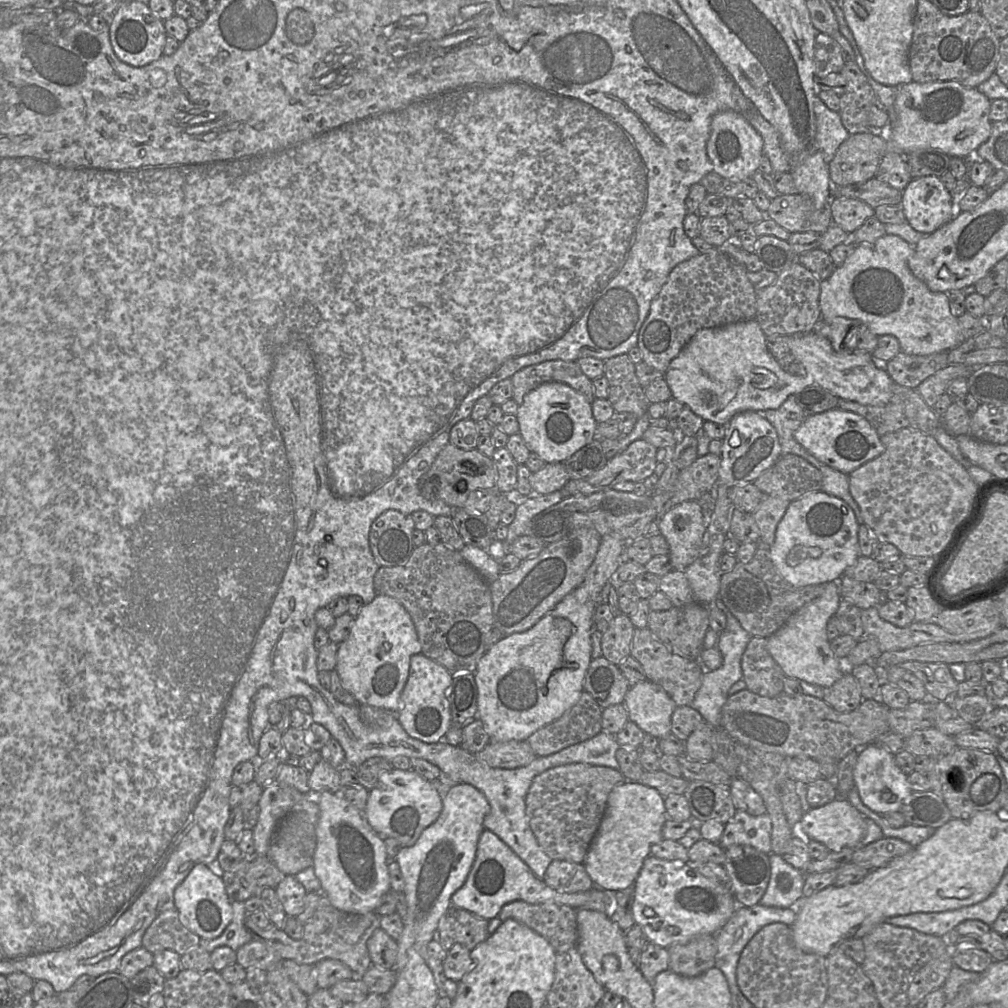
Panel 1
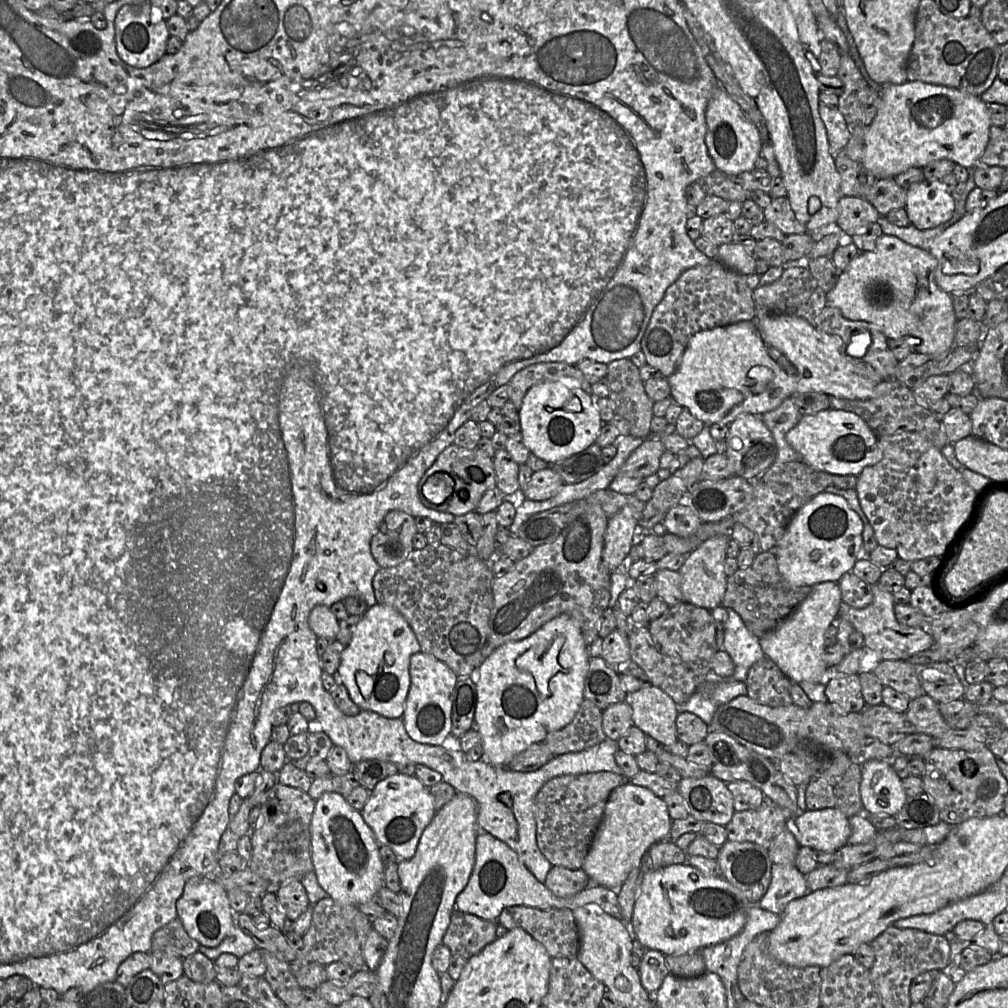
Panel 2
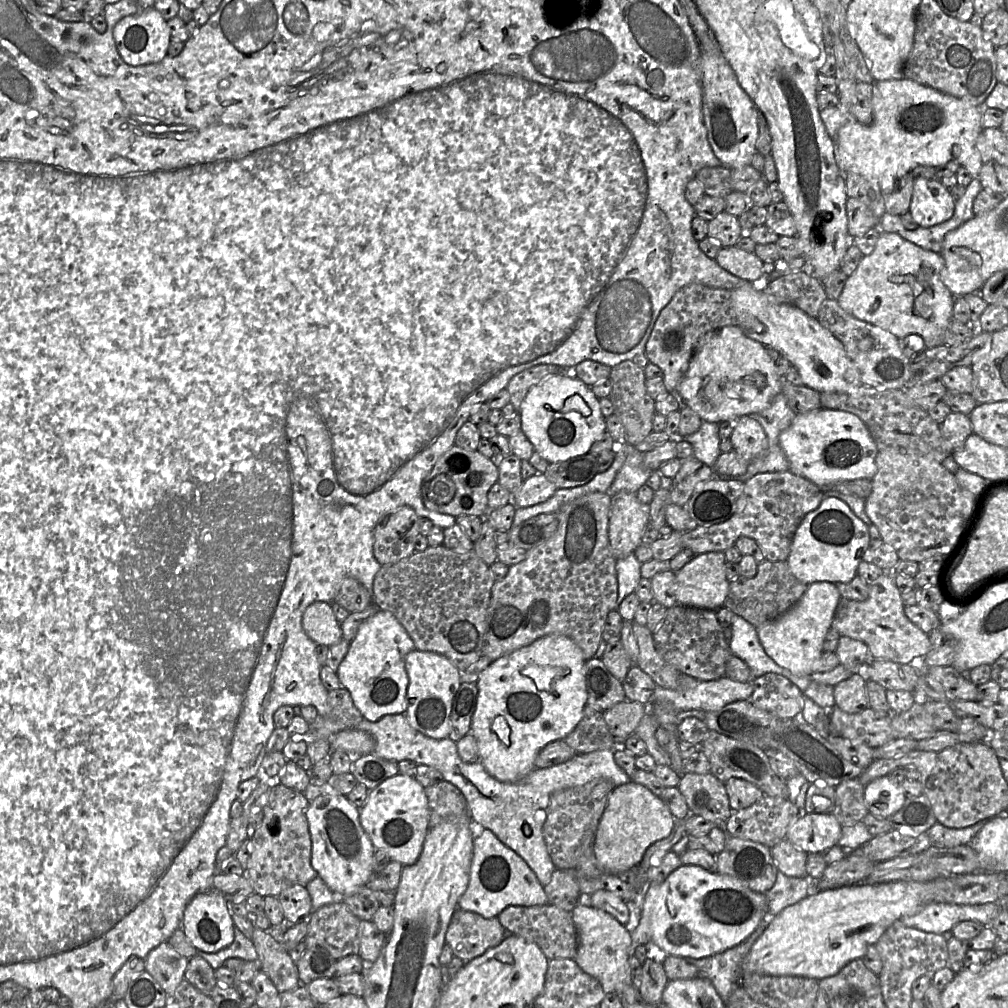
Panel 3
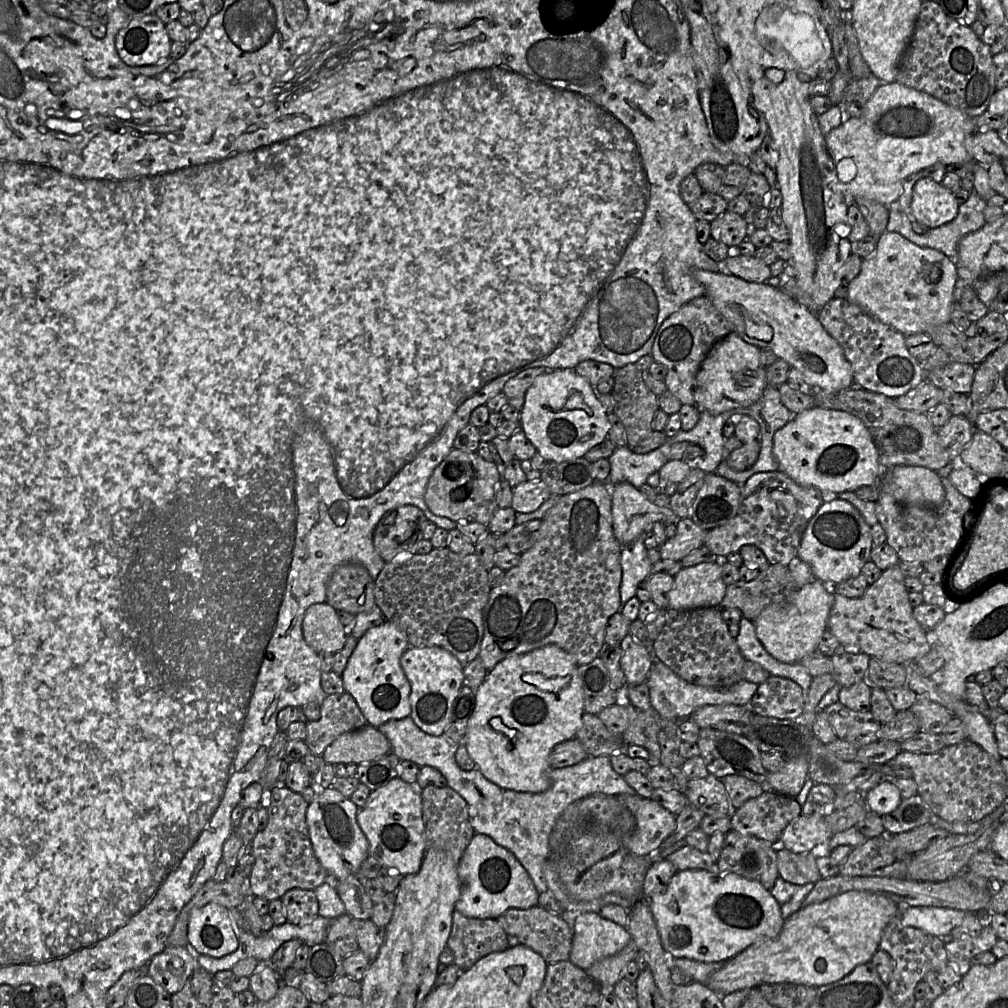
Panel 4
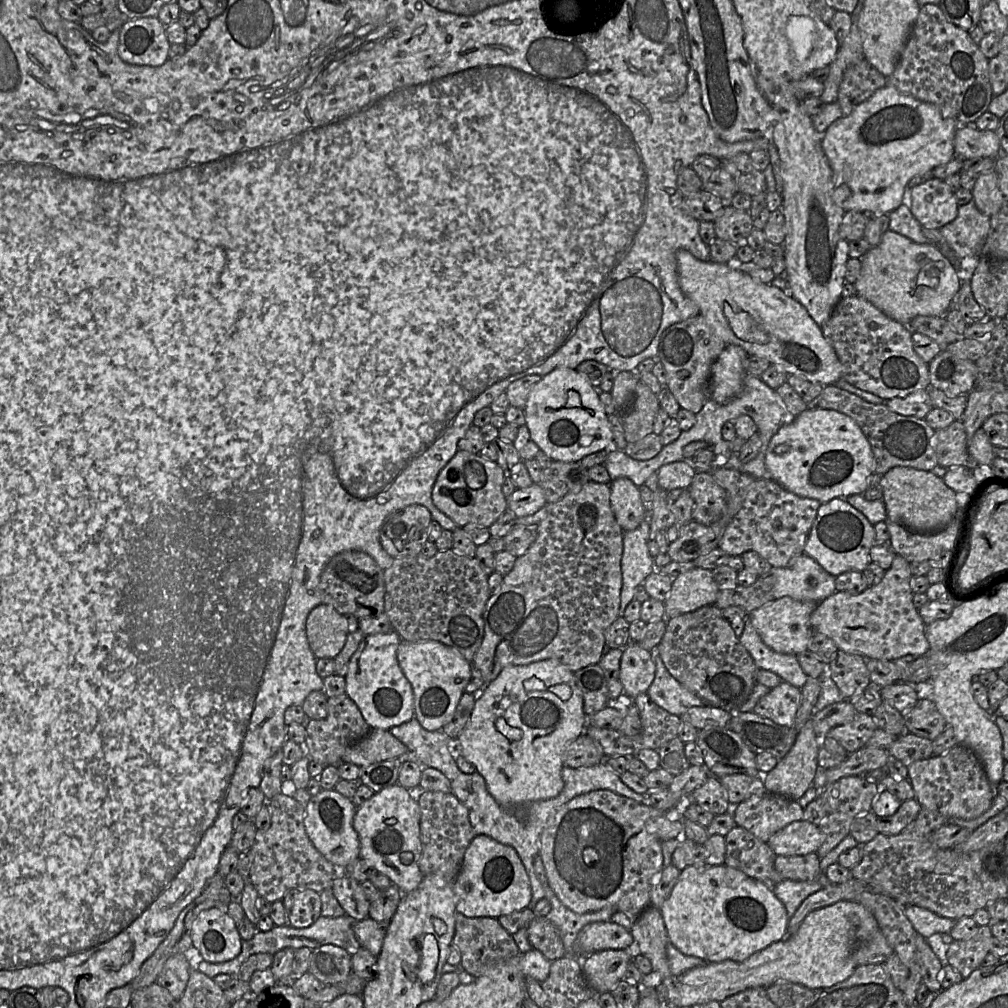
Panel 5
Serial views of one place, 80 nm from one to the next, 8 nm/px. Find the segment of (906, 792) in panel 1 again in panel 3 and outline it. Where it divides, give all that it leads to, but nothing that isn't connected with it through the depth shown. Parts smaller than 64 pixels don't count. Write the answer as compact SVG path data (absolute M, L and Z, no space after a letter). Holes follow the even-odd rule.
M889 775L867 783L864 796L869 813L884 818L899 811L906 800L901 783L891 779Z

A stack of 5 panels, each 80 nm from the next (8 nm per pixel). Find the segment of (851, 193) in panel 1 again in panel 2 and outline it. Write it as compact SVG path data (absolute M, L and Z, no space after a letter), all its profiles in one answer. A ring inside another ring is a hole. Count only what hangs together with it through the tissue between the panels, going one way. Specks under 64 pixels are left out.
M893 178L878 179L865 200L871 203L881 216L886 216L893 209L904 208L907 189L896 184Z

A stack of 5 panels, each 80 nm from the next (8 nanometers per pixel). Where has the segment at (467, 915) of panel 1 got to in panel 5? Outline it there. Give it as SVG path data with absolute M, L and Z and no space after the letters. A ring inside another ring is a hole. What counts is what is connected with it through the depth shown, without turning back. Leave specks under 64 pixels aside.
M455 912L455 932L452 944L458 948L461 954L459 971L465 971L476 978L520 953L513 936L501 926L497 918L470 918L458 912Z

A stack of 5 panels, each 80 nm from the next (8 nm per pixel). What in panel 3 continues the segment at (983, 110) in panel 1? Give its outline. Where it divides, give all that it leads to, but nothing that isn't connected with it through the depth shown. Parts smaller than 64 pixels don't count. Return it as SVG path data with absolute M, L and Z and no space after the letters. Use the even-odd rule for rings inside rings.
M908 79L874 82L872 97L873 121L863 125L856 120L849 121L838 131L835 137L835 160L840 175L844 179L849 174L858 174L877 184L882 195L891 193L896 183L904 175L919 166L937 167L949 161L955 161L978 178L983 165L976 142L982 132L982 111L962 99L941 93L933 88L923 86Z

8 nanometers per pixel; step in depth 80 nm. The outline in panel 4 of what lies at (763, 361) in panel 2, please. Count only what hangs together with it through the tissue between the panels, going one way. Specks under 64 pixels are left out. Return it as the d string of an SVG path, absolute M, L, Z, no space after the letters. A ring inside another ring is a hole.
M735 331L716 342L701 363L694 381L695 406L699 412L718 415L746 408L759 400L767 387L766 367L760 361L761 349L744 341Z

